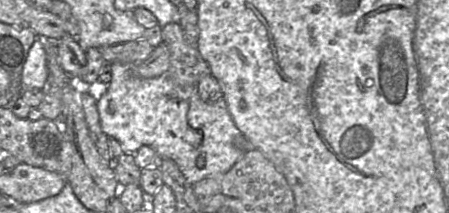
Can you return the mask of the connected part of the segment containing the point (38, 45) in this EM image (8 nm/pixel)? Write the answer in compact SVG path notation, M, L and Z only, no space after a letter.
M38 37L29 49L22 72L22 83L26 89L39 89L46 92L48 81L47 56L43 38Z

